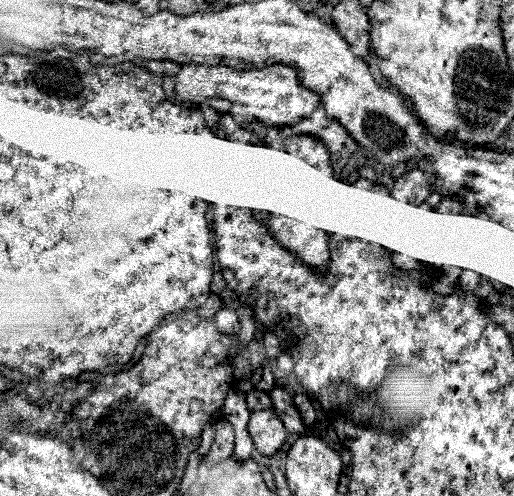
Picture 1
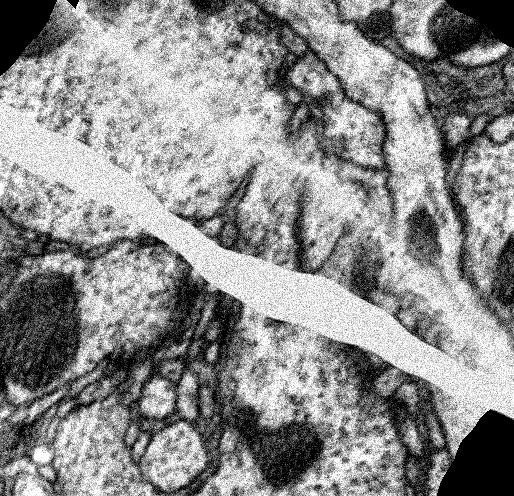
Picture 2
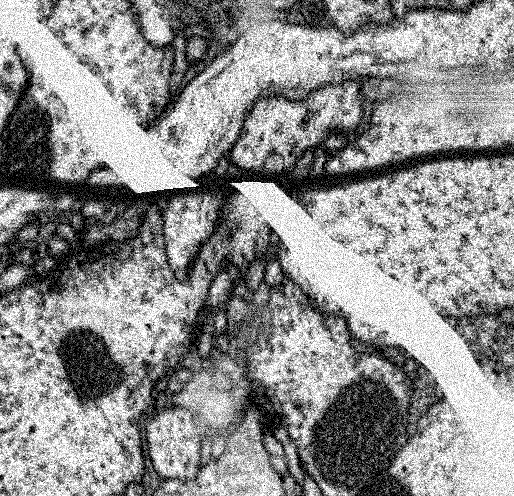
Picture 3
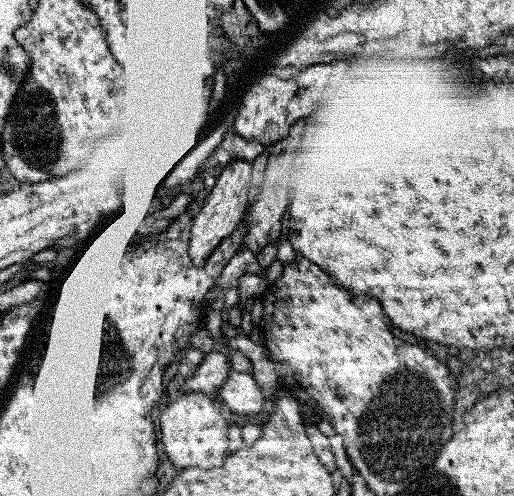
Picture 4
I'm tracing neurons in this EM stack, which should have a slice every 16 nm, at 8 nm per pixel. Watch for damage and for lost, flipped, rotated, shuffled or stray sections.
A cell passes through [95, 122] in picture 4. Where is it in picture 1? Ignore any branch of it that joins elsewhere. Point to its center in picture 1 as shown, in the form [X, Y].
[441, 45]

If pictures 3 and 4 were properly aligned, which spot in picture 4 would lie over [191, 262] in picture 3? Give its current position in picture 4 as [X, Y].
[209, 252]

